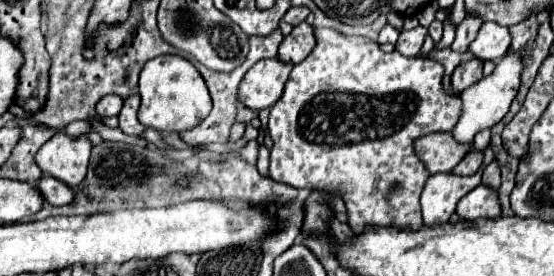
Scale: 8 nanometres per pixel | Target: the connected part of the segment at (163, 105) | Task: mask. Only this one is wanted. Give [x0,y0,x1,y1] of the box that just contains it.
[138,55,210,133]

